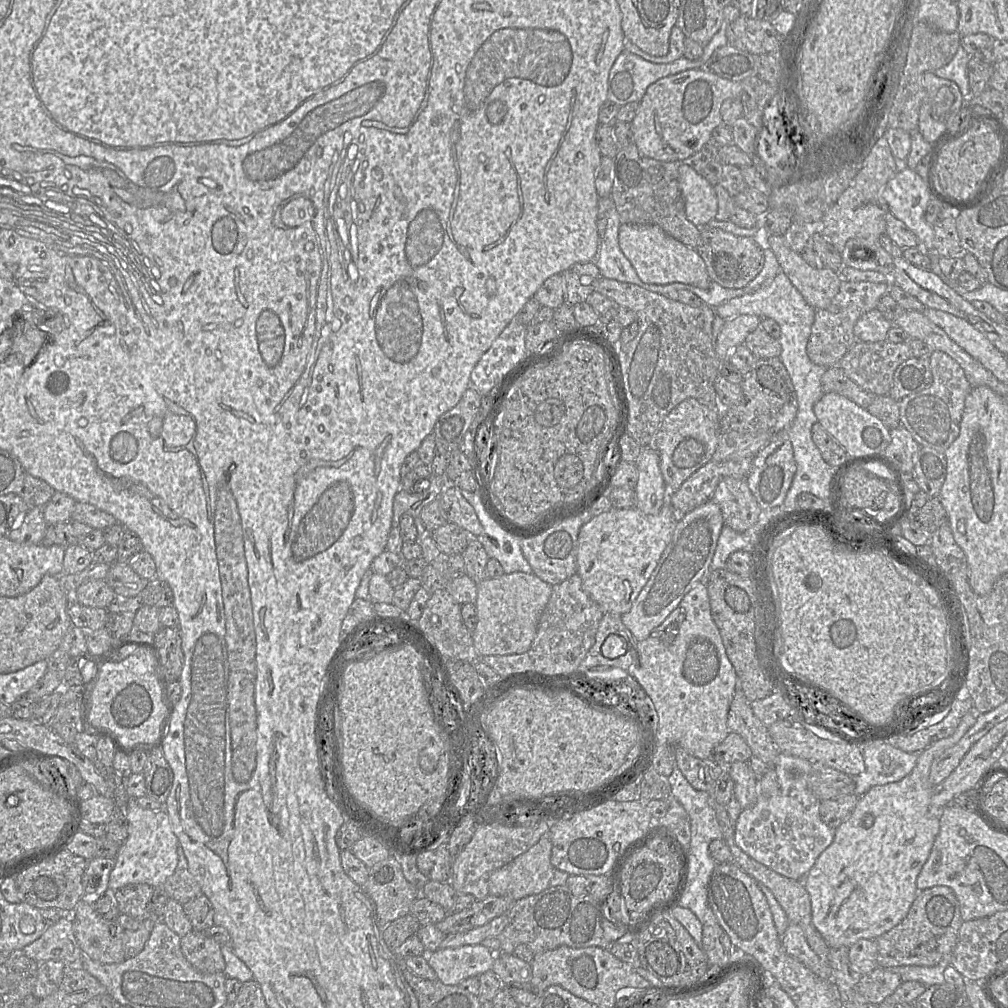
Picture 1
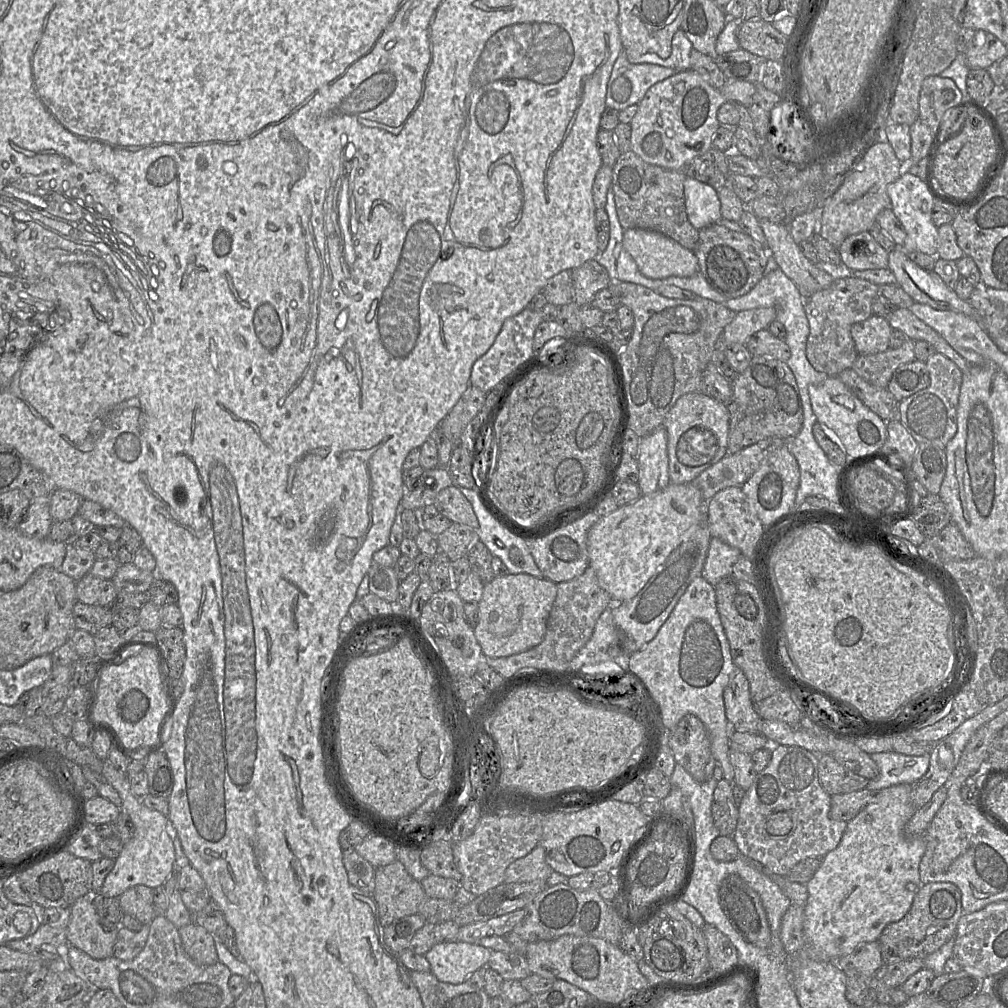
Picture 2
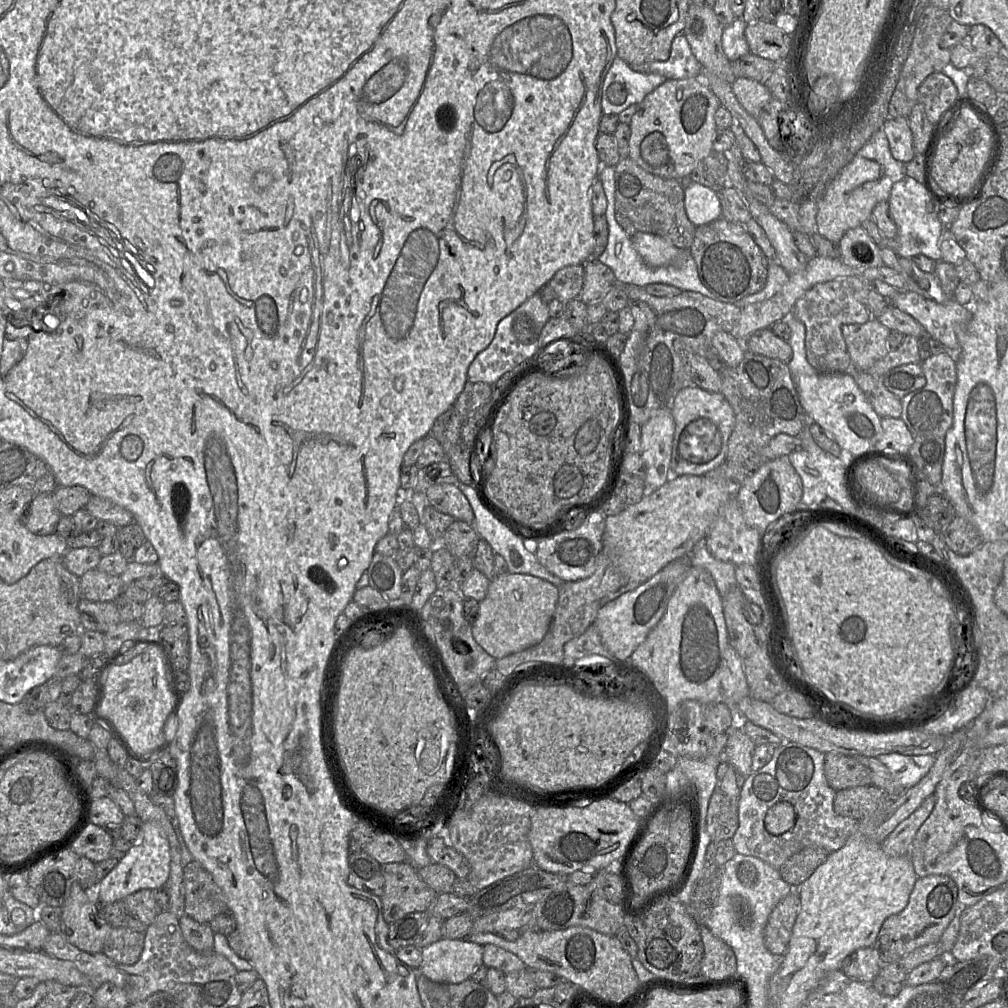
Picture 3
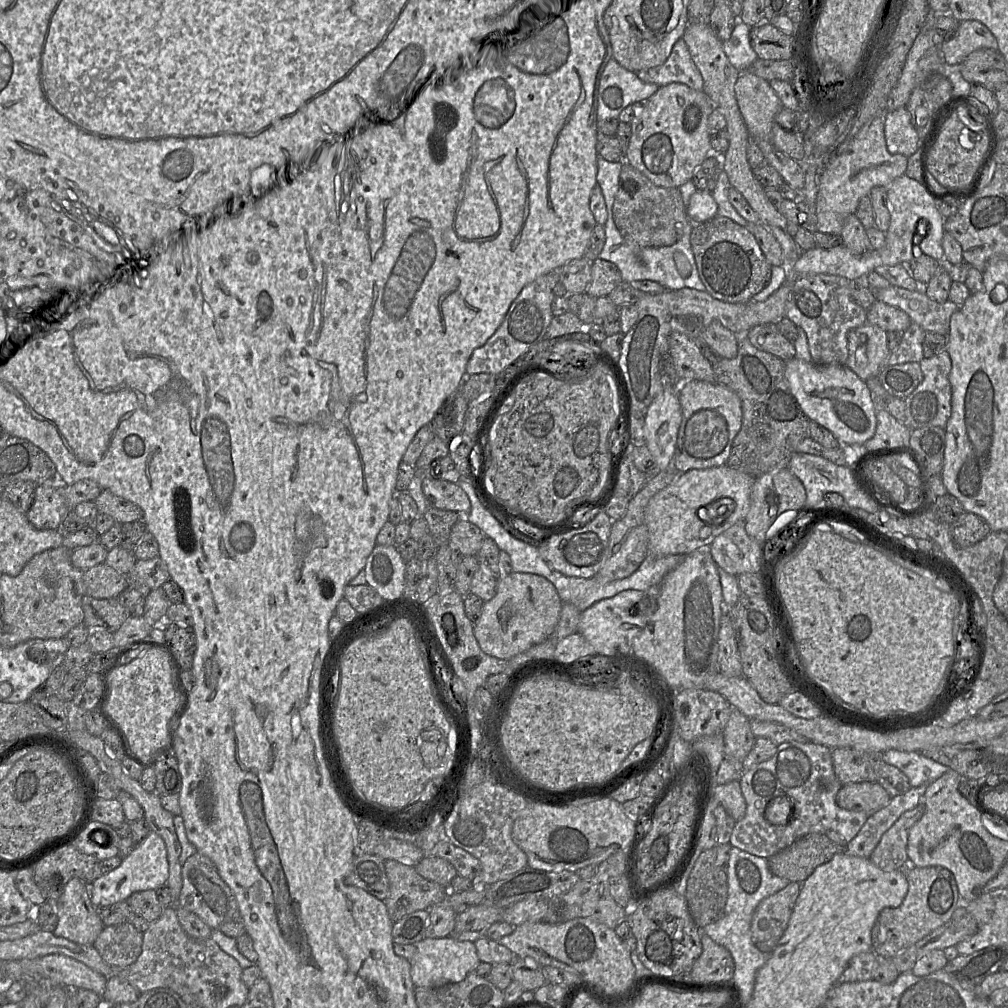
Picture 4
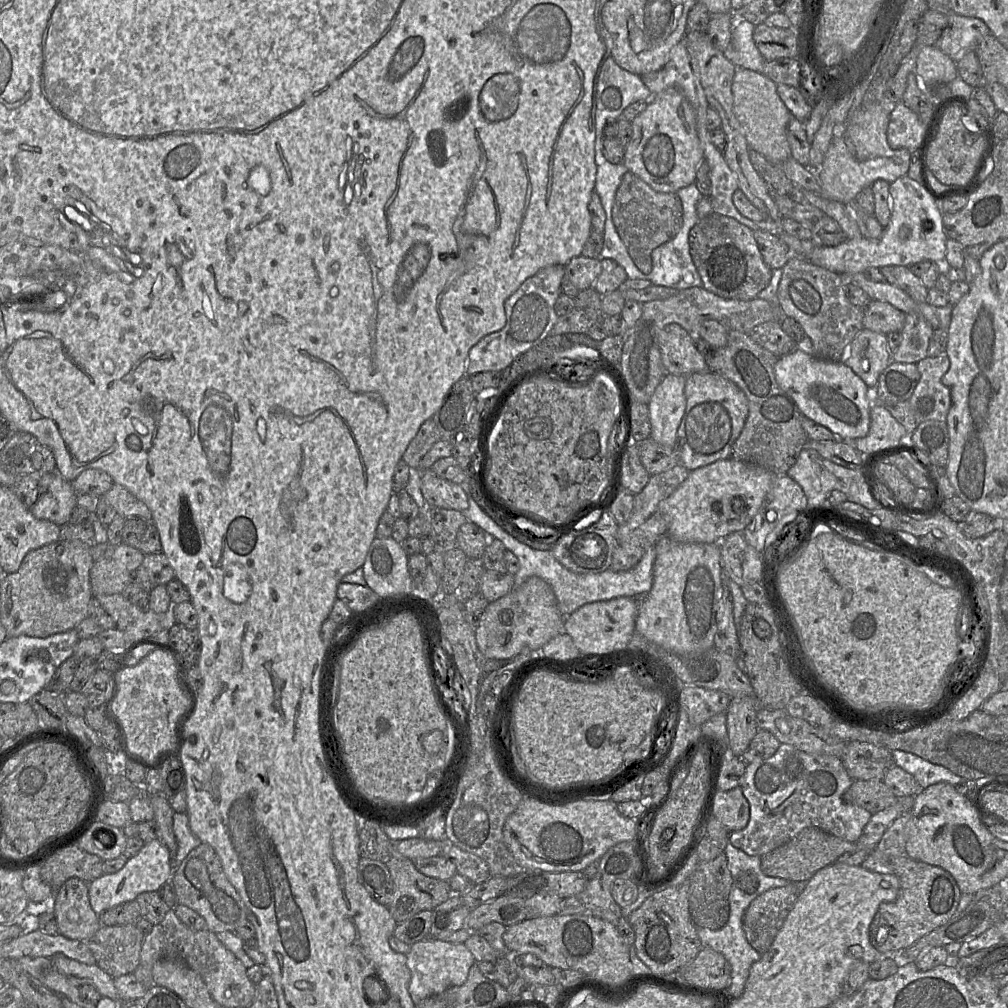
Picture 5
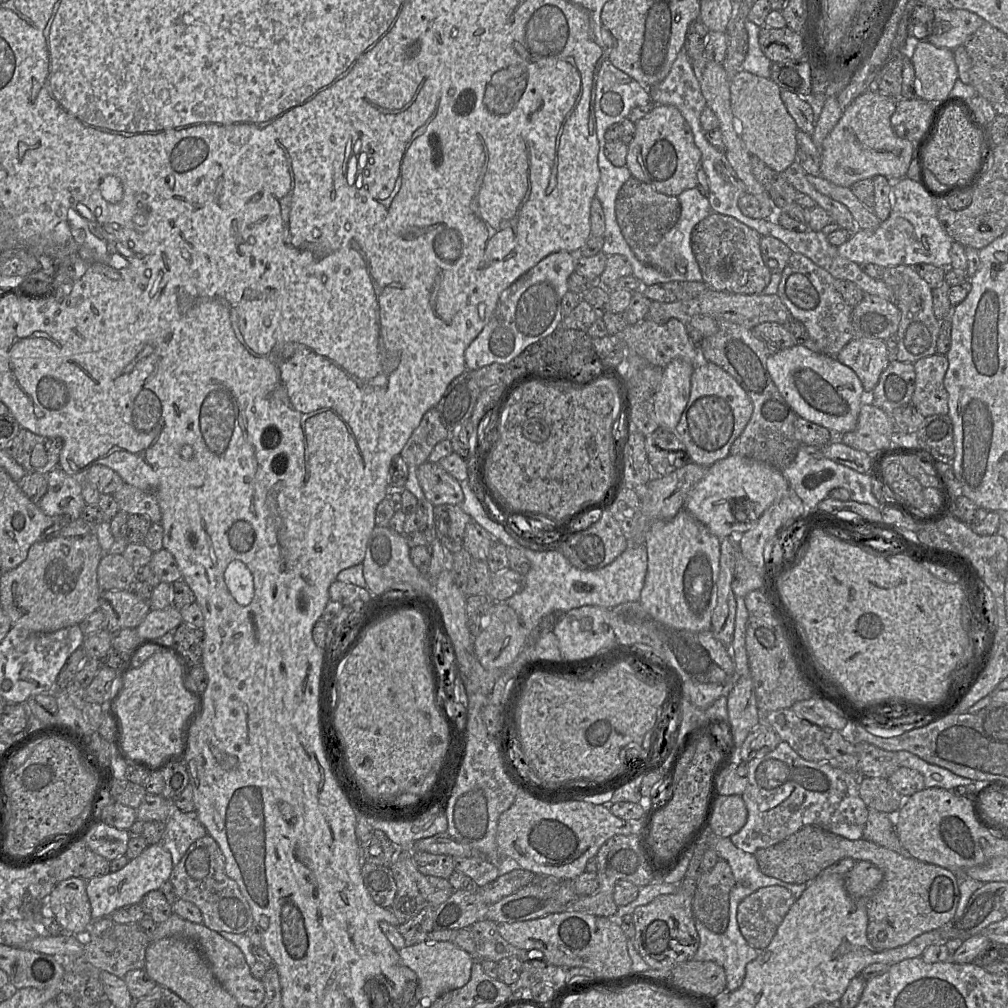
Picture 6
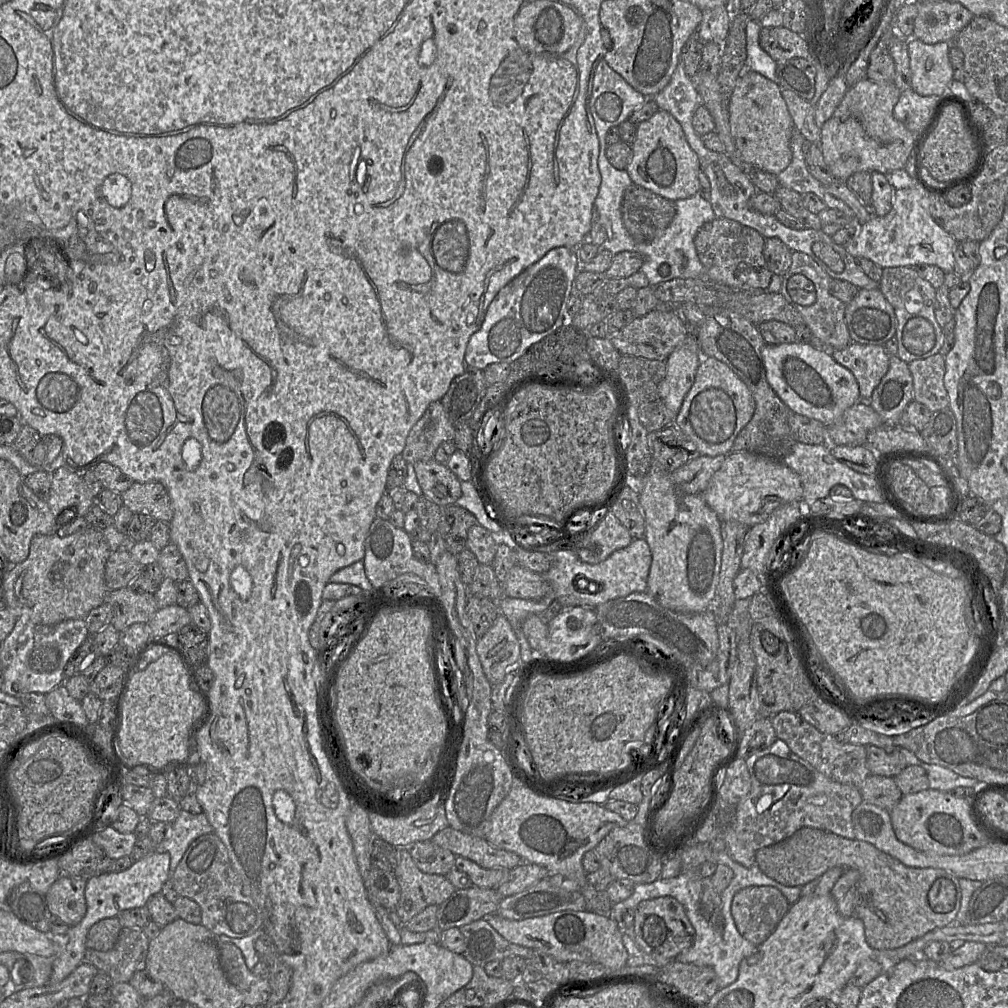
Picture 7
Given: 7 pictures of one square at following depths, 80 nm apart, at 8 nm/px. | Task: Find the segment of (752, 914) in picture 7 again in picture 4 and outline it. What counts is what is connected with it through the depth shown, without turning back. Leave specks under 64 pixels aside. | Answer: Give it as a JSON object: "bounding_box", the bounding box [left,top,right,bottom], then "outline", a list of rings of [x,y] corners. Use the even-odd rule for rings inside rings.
{"bounding_box":[751,882,801,954],"outline":[[[790,882],[783,890],[765,898],[756,908],[751,921],[754,945],[764,954],[771,954],[785,933],[801,884]]]}

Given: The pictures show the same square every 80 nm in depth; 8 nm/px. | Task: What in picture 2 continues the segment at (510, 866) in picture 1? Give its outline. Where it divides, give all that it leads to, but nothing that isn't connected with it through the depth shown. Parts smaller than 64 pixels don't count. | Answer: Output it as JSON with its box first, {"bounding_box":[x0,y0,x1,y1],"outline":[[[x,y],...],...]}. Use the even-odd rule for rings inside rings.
{"bounding_box":[504,846,553,883],"outline":[[[537,846],[525,857],[512,862],[505,871],[504,883],[547,881],[553,869],[545,860],[544,848]]]}

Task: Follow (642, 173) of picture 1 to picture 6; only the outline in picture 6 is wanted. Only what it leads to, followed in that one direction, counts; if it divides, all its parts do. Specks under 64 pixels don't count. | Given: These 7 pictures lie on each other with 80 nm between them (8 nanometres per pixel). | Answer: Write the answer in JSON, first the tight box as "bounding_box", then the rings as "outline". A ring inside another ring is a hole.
{"bounding_box":[615,176,681,262],"outline":[[[631,176],[620,189],[615,206],[616,219],[632,252],[641,262],[647,262],[647,254],[676,225],[681,205],[676,196],[656,191],[652,186]]]}

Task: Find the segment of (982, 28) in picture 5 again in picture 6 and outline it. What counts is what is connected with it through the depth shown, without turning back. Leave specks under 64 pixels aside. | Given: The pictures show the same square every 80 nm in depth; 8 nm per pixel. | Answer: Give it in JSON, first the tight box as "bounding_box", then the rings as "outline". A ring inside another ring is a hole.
{"bounding_box":[926,9,984,50],"outline":[[[934,9],[932,33],[926,40],[936,47],[954,50],[964,45],[984,22],[983,18],[965,9]]]}

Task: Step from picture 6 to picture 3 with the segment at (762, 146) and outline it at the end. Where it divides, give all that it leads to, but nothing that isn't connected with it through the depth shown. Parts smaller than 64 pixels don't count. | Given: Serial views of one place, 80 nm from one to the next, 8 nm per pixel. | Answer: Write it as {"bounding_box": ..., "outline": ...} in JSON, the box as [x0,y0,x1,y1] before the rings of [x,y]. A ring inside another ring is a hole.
{"bounding_box":[732,78,773,119],"outline":[[[736,78],[732,91],[742,107],[755,119],[773,97],[764,83],[750,78]]]}

